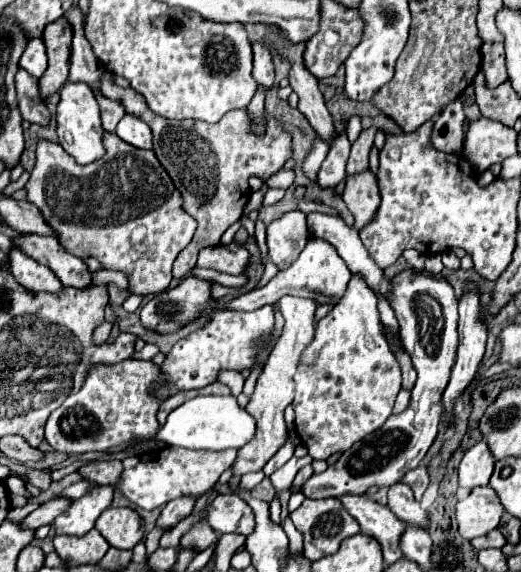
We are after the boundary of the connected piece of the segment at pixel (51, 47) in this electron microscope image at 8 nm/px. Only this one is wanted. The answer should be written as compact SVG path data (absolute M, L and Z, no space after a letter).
M62 16L60 20L46 26L42 34L46 52L48 52L48 70L44 72L44 80L40 80L42 96L48 98L56 90L64 86L68 80L70 68L70 42L72 42L72 24Z

